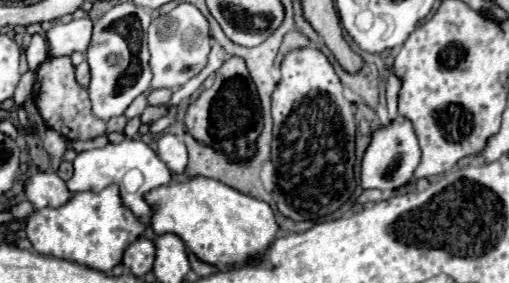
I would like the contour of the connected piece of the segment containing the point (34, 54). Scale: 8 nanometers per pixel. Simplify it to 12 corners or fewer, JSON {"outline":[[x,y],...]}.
{"outline":[[32,35],[26,49],[28,71],[46,61],[42,35]]}

